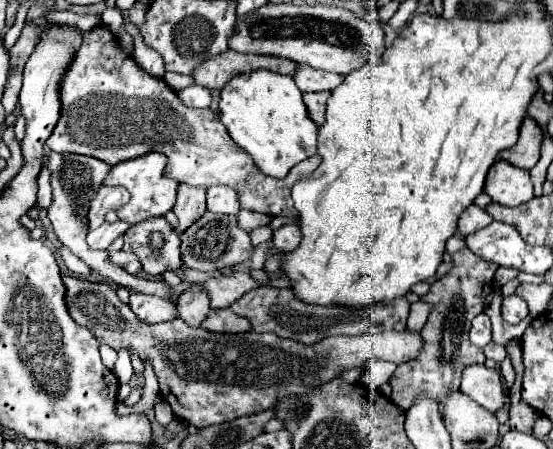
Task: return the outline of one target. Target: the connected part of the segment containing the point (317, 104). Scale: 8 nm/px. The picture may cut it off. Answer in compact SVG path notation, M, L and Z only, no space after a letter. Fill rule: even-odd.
M319 91L319 93L303 93L303 101L307 105L309 117L317 123L323 125L325 123L325 101L329 99L329 91Z

